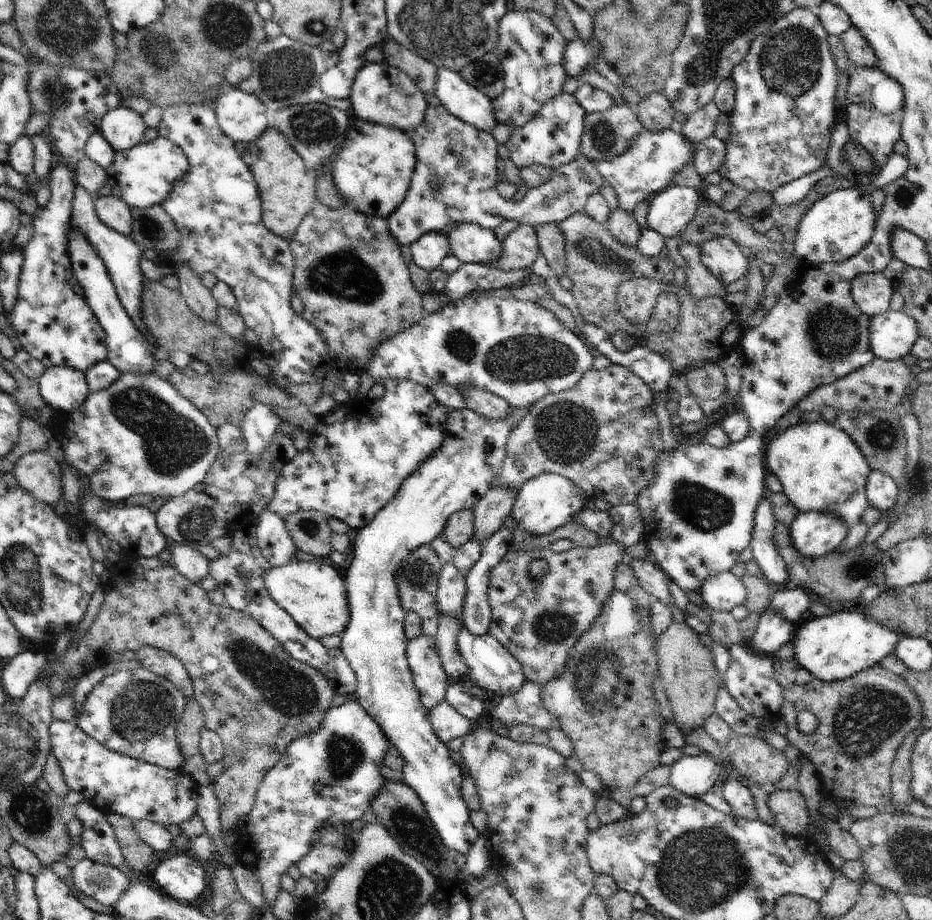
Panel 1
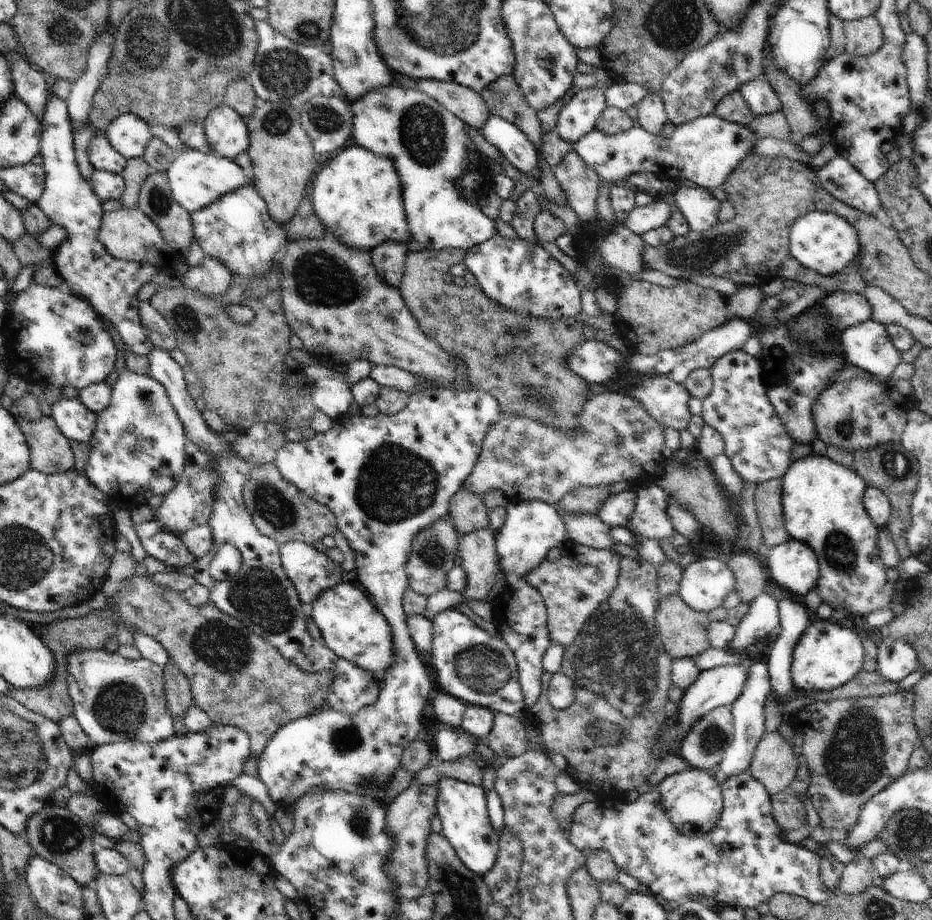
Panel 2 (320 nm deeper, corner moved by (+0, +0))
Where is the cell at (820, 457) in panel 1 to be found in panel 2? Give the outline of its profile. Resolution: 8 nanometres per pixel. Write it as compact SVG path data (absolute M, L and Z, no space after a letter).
M813 454L806 459L792 463L782 478L781 496L784 526L791 539L806 543L816 555L819 562L820 576L817 580L819 596L822 602L835 609L841 609L839 617L847 624L854 620L864 623L865 617L874 610L890 609L895 592L901 591L899 583L888 581L887 566L879 555L879 526L868 516L863 503L863 494L868 488L856 472L826 457Z

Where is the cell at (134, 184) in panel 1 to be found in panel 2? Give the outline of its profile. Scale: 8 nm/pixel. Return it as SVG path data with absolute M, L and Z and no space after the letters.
M186 149L174 158L167 172L174 200L189 213L206 208L226 193L245 187L249 180L243 168L233 160L205 153L199 150Z

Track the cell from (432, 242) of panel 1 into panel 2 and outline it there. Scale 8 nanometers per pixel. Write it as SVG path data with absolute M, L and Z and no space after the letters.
M396 82L370 91L352 103L353 131L351 141L392 160L401 182L403 205L412 240L426 249L463 248L468 250L498 235L496 224L459 189L457 182L469 172L471 157L477 154L476 144L470 139L467 124L454 116L445 106L420 89L400 87Z

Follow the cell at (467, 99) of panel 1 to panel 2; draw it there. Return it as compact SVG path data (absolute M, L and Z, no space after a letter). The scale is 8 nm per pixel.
M490 115L480 134L493 144L520 172L540 182L540 154L535 144L511 122L498 115Z

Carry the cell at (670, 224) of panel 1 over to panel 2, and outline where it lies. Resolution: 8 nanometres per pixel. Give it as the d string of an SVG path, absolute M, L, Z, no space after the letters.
M660 197L649 205L635 206L633 211L623 220L622 225L629 228L634 234L640 235L664 226L669 221L672 207L663 202Z

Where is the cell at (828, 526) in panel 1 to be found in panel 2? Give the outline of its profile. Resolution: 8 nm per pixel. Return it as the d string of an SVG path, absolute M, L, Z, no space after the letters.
M790 539L768 551L766 557L779 591L806 596L817 585L819 562L806 543Z

